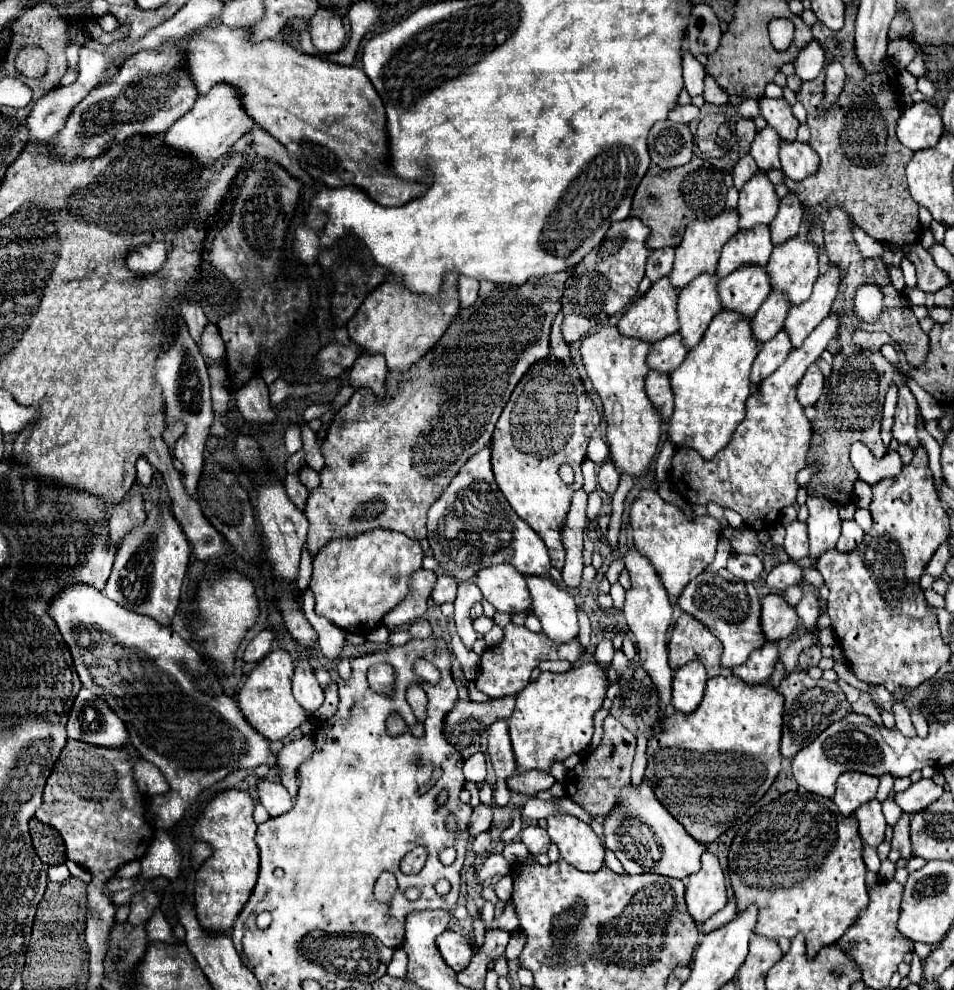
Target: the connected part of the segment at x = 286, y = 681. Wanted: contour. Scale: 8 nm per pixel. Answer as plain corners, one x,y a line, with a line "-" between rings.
271,651
259,665
251,671
245,681
243,691
237,695
239,709
245,721
267,741
281,741
293,729
297,729
303,721
307,721
307,711
295,701
291,693
291,679
293,679
295,661
287,651

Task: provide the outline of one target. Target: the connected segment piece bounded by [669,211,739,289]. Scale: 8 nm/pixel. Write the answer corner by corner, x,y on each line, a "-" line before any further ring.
725,211
711,221
693,221
687,225
687,231
683,235
681,245
675,249
675,263
673,271
669,273
669,281
675,289
687,287
697,275
701,273
715,273
717,259
721,255
723,245
739,231
737,227
737,211

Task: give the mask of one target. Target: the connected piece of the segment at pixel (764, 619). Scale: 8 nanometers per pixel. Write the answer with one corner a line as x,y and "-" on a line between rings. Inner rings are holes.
777,593
761,599
761,631
767,641
781,641
797,627
797,613

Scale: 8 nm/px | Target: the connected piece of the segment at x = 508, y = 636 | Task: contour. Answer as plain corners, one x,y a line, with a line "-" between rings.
509,623
505,627
505,639
495,645
489,647
483,655
481,655
481,671
475,679
475,687
489,695
489,697
507,697
507,695
517,695
519,691
523,691
529,683
531,671
545,659
561,659
561,661
569,661
575,663
581,657
581,645
579,639
575,639
573,643
553,643
545,633
533,633
527,627
517,627
513,623

